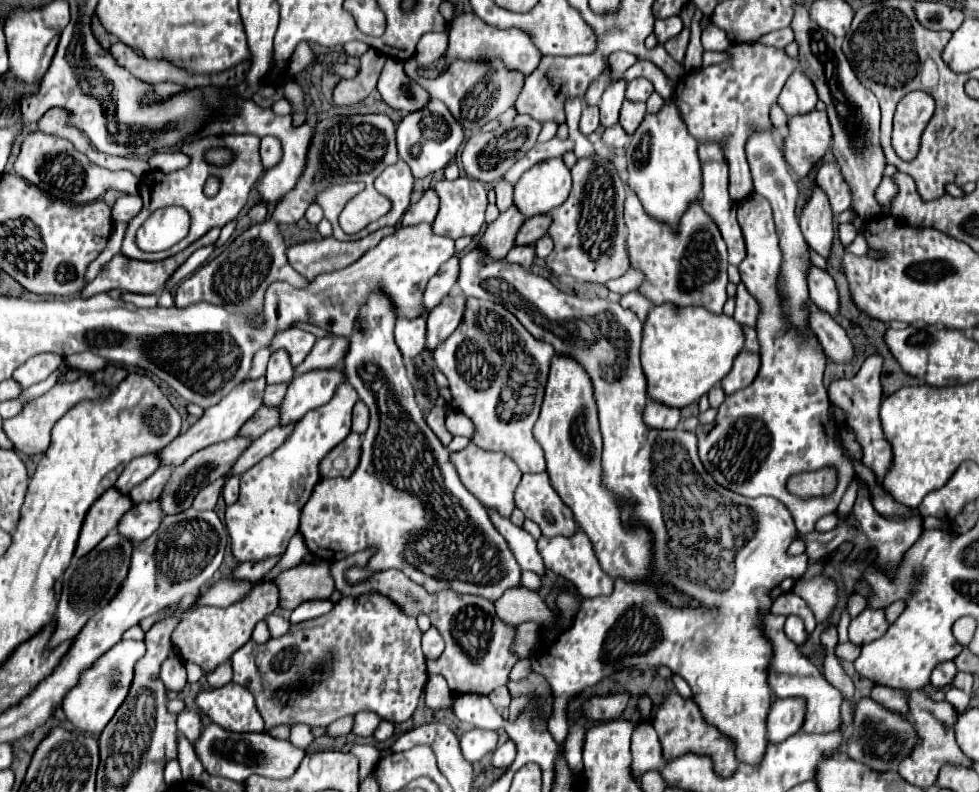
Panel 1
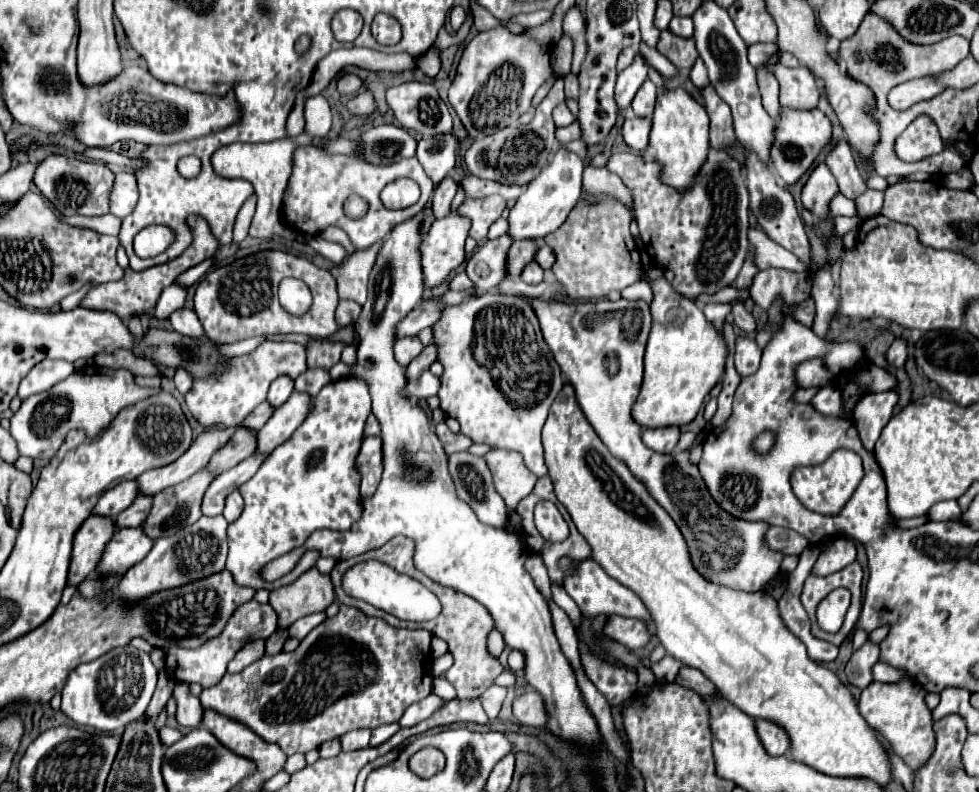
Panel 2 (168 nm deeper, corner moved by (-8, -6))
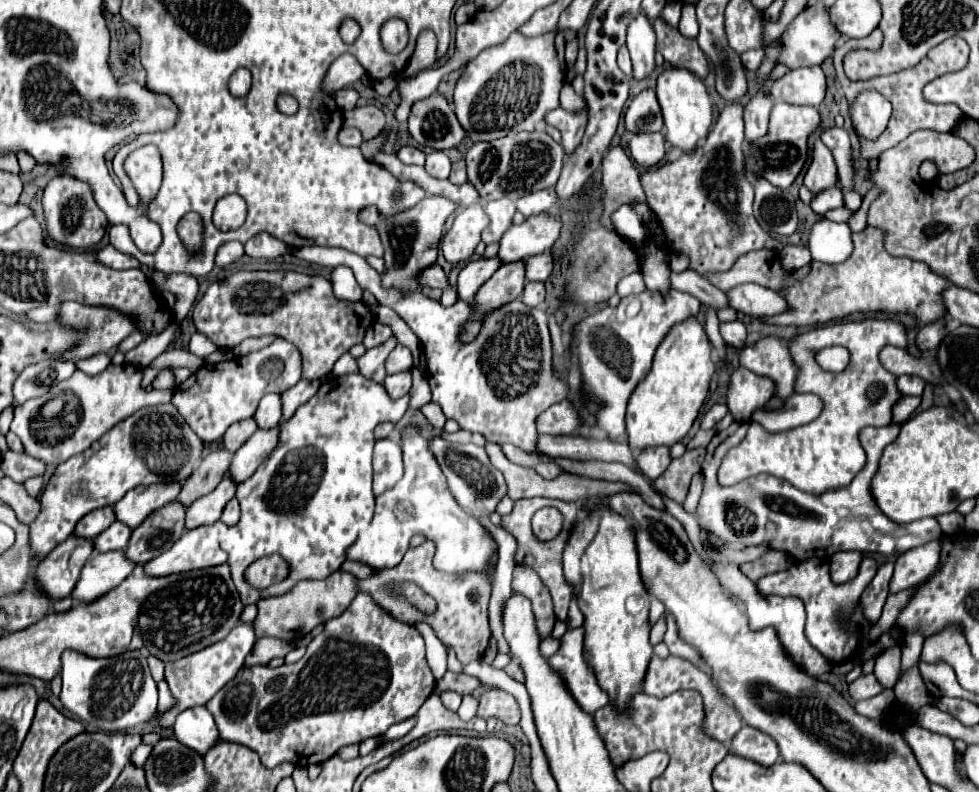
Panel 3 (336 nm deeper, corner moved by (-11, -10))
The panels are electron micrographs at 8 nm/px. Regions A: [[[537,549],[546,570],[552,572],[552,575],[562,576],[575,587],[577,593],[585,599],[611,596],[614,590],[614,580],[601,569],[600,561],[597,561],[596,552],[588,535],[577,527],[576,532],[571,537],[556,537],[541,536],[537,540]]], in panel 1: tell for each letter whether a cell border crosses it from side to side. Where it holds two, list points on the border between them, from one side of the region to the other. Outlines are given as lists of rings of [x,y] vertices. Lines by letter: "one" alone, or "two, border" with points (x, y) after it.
A: one

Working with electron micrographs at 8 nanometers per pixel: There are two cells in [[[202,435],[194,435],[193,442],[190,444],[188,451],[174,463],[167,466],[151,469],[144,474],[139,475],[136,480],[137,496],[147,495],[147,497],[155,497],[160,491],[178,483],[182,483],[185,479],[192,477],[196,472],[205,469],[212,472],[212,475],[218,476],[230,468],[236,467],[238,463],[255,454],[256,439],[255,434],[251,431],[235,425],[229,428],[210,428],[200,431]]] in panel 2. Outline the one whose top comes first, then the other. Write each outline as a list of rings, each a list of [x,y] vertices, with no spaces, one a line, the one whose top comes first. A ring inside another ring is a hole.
[[[235,425],[229,428],[210,428],[200,431],[202,435],[194,435],[188,451],[174,463],[151,469],[139,475],[136,480],[137,496],[155,497],[160,491],[192,477],[196,472],[205,469],[206,464],[215,451],[220,450],[232,438],[234,431],[241,428]]]
[[[239,428],[234,431],[232,438],[220,447],[220,450],[215,451],[215,454],[206,464],[205,470],[212,472],[214,476],[218,476],[255,454],[256,445],[255,434]]]

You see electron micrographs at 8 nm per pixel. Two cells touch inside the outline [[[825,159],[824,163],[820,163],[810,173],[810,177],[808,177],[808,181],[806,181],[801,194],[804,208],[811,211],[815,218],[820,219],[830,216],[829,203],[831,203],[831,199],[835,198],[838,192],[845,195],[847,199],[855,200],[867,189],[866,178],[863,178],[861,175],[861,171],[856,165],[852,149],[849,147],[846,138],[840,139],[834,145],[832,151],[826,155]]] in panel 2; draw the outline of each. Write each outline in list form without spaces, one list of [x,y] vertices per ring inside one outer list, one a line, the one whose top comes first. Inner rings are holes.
[[[846,138],[840,139],[825,159],[826,166],[836,178],[839,193],[845,195],[847,199],[855,200],[866,191],[866,178],[861,175]]]
[[[826,162],[815,167],[805,184],[801,194],[804,208],[811,211],[815,218],[830,216],[829,203],[838,194],[839,187]]]

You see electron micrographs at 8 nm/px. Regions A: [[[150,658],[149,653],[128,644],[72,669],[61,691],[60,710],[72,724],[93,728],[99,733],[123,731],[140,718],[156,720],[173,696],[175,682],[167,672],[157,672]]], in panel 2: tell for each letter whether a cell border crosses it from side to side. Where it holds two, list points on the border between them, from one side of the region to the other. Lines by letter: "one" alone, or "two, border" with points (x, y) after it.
A: two, border (158, 672), (156, 674), (155, 689), (143, 712), (143, 717)

